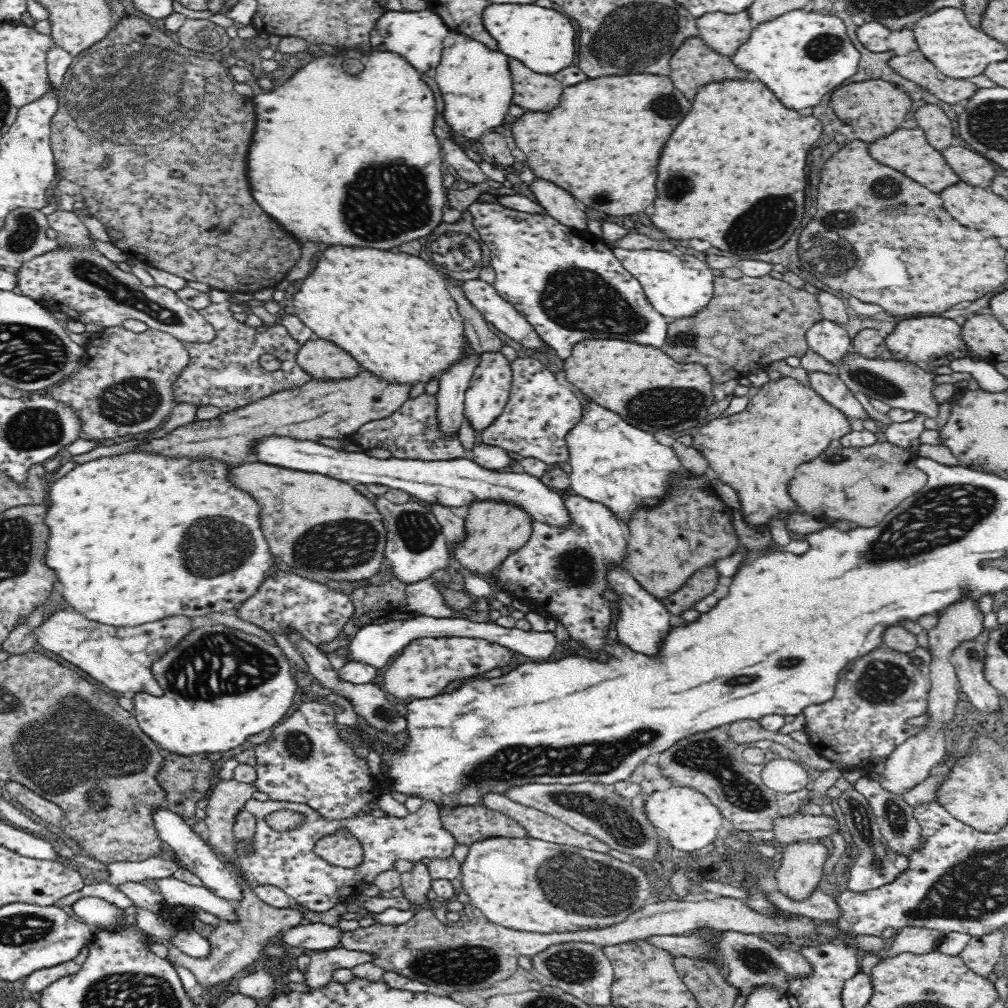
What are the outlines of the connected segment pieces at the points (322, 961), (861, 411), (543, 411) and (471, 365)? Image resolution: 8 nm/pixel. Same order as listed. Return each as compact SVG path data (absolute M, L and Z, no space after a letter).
M334 948L326 951L316 951L311 955L311 961L306 965L306 968L301 971L304 977L304 984L308 987L316 988L326 984L328 979L332 979L332 972L337 968L350 968L362 963L372 962L376 955L370 952L360 952L358 950L347 950L346 948Z
M824 372L809 374L813 390L830 405L836 407L850 420L871 420L862 404L853 396L853 392L836 375Z
M518 357L511 363L512 380L511 394L504 412L500 418L496 418L486 430L483 430L480 438L486 446L496 446L506 452L518 452L526 458L536 458L542 460L549 466L557 466L559 463L566 463L569 460L569 448L566 444L566 438L571 430L574 430L580 424L580 418L584 416L583 402L578 396L566 386L560 384L558 378L547 366L544 366L540 360L534 358Z
M470 348L462 363L440 376L440 390L436 397L436 403L438 404L435 413L439 434L443 438L459 436L459 430L465 420L463 415L465 391L468 389L469 380L477 368L478 362L479 356Z

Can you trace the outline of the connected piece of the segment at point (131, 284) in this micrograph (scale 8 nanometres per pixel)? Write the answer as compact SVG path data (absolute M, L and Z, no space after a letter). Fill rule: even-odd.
M56 209L47 216L49 225L57 230L58 248L46 252L45 254L34 256L32 260L24 262L22 268L18 268L16 273L20 277L17 290L20 294L33 298L49 309L56 309L66 312L72 319L81 323L100 324L100 326L114 327L121 326L124 320L136 318L136 320L146 323L150 329L155 329L168 335L174 336L177 340L186 343L208 343L216 337L215 328L212 327L200 314L198 309L188 306L177 297L174 290L165 286L157 289L150 289L142 285L138 278L132 273L122 271L115 262L112 262L101 255L90 243L86 234L88 229L78 215L73 211Z

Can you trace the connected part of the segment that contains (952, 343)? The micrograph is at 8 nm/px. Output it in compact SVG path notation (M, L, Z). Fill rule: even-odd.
M924 316L902 320L894 332L884 335L886 349L890 351L892 360L900 363L912 363L924 372L936 374L935 371L942 366L949 366L952 360L968 357L969 348L960 338L960 324L948 318L938 316Z

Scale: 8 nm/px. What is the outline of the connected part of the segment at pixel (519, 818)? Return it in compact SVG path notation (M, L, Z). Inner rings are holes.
M488 792L480 795L482 805L514 818L520 825L529 831L529 837L538 838L553 844L574 846L578 849L594 850L608 853L611 849L608 844L601 842L590 834L576 831L573 826L565 824L558 818L539 812L534 808L524 807L508 800L498 793Z

